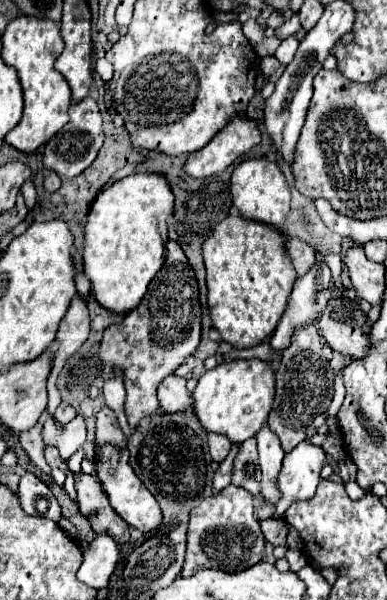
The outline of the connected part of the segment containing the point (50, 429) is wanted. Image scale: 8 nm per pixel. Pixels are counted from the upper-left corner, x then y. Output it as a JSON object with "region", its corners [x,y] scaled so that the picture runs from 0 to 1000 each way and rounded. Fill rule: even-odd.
{"region":[[[196,692],[196,698],[186,698],[181,705],[171,705],[165,712],[145,712],[140,698],[124,695],[114,712],[109,712],[109,735],[114,742],[134,742],[155,752],[160,768],[181,768],[181,762],[217,742],[222,735],[222,712],[217,712],[217,698],[207,692]]]}

